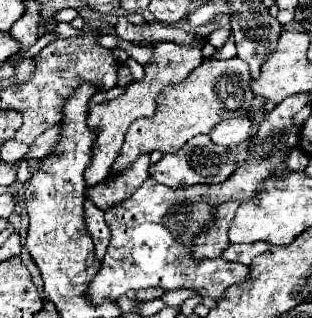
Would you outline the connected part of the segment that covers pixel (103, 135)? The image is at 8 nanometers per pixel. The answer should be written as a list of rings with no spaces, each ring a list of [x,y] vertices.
[[[199,39],[199,41],[193,41],[189,45],[177,45],[173,41],[157,43],[153,47],[153,57],[145,65],[145,77],[143,79],[131,81],[127,85],[127,91],[123,95],[119,95],[117,99],[91,107],[89,127],[97,129],[99,133],[97,133],[97,139],[93,141],[93,147],[91,147],[91,165],[85,171],[85,181],[89,185],[97,185],[99,181],[105,179],[105,175],[109,173],[113,161],[117,159],[117,155],[121,151],[121,145],[123,145],[123,139],[125,139],[129,125],[139,117],[149,117],[149,113],[155,113],[155,97],[159,95],[159,91],[167,85],[185,81],[185,77],[203,63],[203,45],[205,43],[207,43],[207,39]]]

